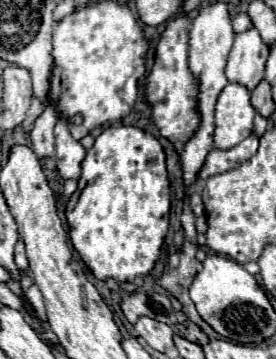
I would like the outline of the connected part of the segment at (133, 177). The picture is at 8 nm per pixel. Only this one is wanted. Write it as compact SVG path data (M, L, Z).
M110 126L106 130L102 130L98 136L96 136L96 142L94 146L88 150L84 162L82 162L82 174L78 178L78 200L76 202L68 202L66 206L66 220L68 220L68 226L70 226L70 240L76 248L76 252L80 254L80 258L84 260L84 264L92 270L92 274L98 278L98 280L116 280L116 282L134 282L138 276L144 276L148 274L158 256L160 256L160 248L164 244L164 236L168 232L169 228L169 216L171 207L171 189L170 182L168 182L168 172L166 172L166 156L164 156L164 150L160 146L160 142L150 134L150 132L144 132L136 126Z

